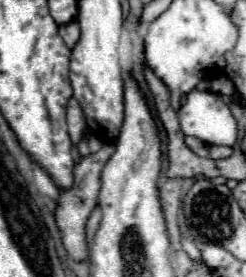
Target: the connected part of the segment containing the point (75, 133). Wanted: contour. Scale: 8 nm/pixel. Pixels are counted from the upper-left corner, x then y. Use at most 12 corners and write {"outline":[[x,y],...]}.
{"outline":[[72,97],[68,101],[68,133],[80,141],[86,119]]}

